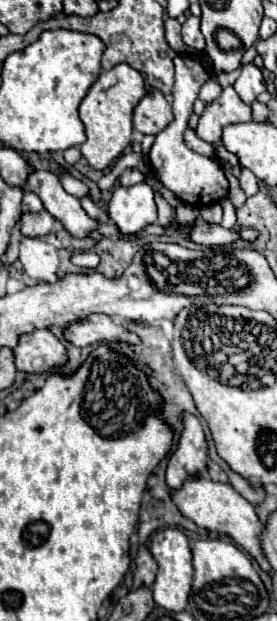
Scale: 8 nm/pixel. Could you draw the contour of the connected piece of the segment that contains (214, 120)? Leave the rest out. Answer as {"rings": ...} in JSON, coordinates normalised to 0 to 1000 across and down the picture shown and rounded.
{"rings":[[[812,140],[783,159],[769,159],[733,182],[718,185],[711,198],[711,221],[733,227],[776,230],[798,221],[798,208],[834,198],[877,198],[906,192],[906,172],[892,172],[841,140]]]}

